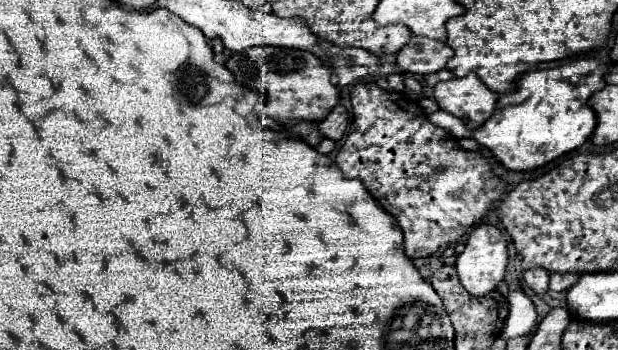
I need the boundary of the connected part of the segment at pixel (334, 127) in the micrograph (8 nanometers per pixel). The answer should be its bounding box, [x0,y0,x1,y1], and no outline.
[319,104,347,142]

